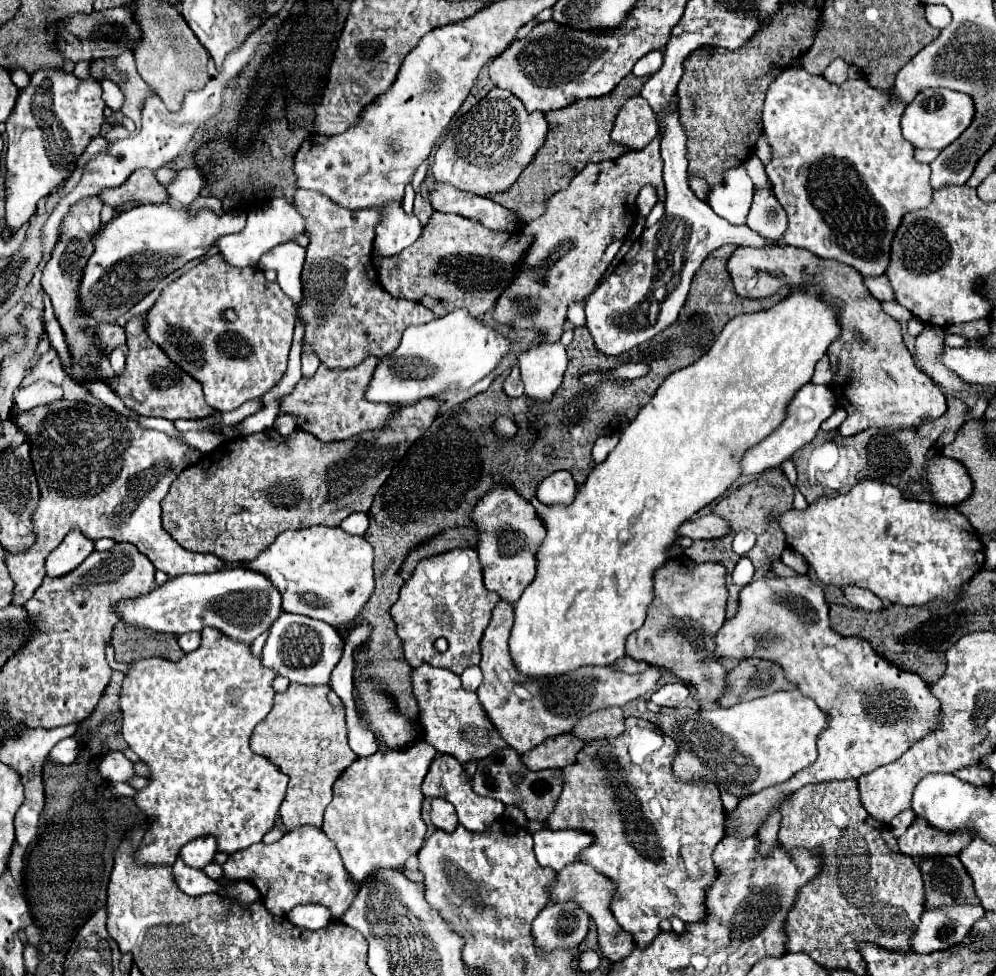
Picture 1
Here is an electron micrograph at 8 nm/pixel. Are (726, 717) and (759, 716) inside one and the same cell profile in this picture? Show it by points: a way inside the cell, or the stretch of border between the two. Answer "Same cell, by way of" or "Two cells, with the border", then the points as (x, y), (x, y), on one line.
Same cell, by way of (742, 717)

